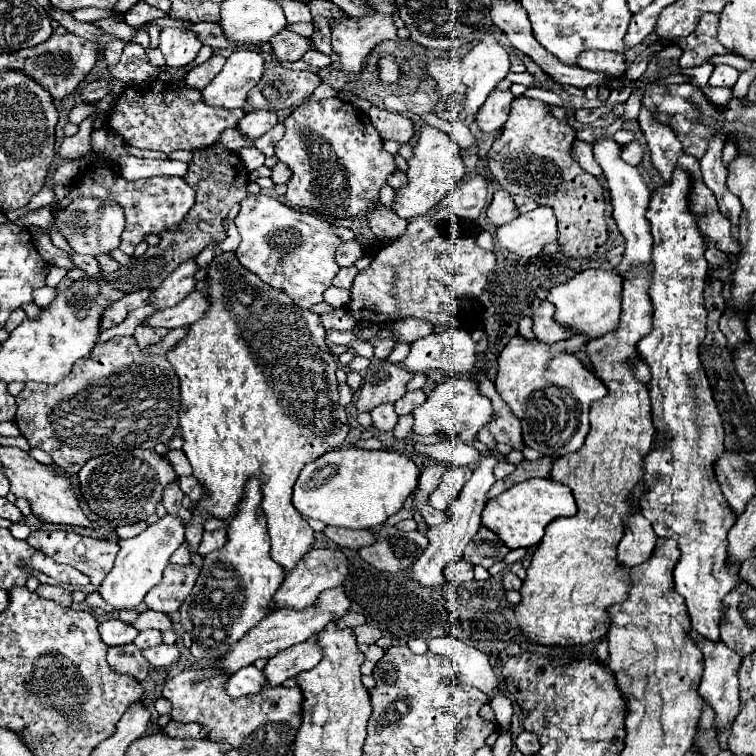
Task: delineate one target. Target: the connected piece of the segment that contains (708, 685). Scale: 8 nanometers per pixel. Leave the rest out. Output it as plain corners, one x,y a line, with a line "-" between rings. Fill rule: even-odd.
690,630
692,640
696,642
696,646
702,652
702,662
704,662
704,672
702,672
702,682
698,688
698,694
702,696
702,700
708,700
708,704
712,704
714,712
716,712
716,726
730,726
730,722
736,718
736,712
740,710
740,698
738,698
738,668
742,658
728,648
722,640
712,642
708,638
702,638
696,630

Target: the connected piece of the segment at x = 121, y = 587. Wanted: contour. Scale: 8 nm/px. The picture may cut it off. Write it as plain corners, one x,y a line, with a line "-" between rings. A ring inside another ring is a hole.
166,514
156,524
148,526
142,534
128,540
118,540
118,556
112,572
104,578
100,584
100,596
116,610
132,610
136,608
148,590
156,586
162,580
162,572
168,566
170,556
178,550
178,546
184,542
184,522
178,516

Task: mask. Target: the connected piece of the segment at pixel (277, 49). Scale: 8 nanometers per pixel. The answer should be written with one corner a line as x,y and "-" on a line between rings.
280,30
276,36
272,36
272,48
274,48
274,54
282,60
282,62
294,62
294,60
300,60
308,50
310,50
310,40
296,34
296,32
290,32
290,30

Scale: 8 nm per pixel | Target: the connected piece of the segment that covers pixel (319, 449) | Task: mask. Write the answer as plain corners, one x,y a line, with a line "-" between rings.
216,248
216,254
212,258
212,262
206,268
206,296
210,302
210,308
206,310
206,316
194,324
190,324
188,334
184,340
180,340
172,350
166,352
166,360
172,364
178,380
180,380
180,410
178,410
178,424
182,428
182,438
184,438
184,454
188,456
192,468
194,468
194,476
196,480
200,480
200,484
204,484
204,488
208,488
208,492
212,492
212,496
208,500
204,500
204,508
212,508
212,512
216,512
216,518
222,520
230,520
236,512
236,506
240,502
240,496
244,492
244,484
250,476
260,478
262,482
262,510
268,516
268,532
272,538
272,558
288,572
292,570
292,566
296,566
296,560
300,560
300,556
304,556
304,552
312,550
314,544
314,530
308,526
308,522
304,522
304,518
300,516
300,512
292,506
292,486
300,474
300,470
316,460
318,456
322,456
328,450
338,448
348,434
348,420
346,420
346,412
338,402
338,388
336,388
336,360
334,356
328,352
328,346
324,344
324,336
326,330
322,326
322,320
318,314
314,314
312,310
300,308
296,304
290,302
290,298
278,290
272,288
268,284
264,284
254,272
248,272
242,264
238,264
238,258
234,252
222,252

